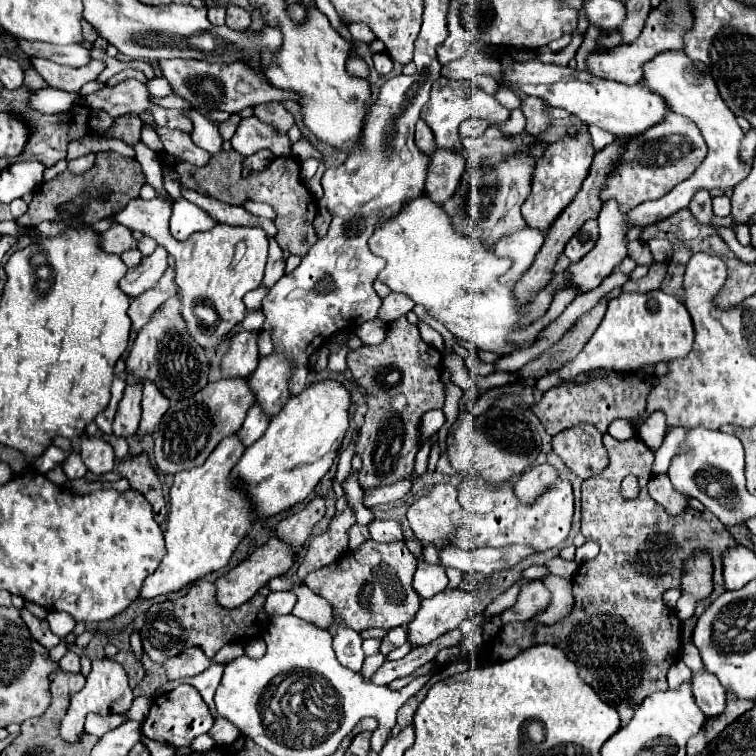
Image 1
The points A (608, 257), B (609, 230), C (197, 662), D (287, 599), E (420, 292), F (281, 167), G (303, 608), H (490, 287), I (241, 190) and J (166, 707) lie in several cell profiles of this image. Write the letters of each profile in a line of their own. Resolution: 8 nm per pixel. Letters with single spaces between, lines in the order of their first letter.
A B
C
D
E H
F I
G
J

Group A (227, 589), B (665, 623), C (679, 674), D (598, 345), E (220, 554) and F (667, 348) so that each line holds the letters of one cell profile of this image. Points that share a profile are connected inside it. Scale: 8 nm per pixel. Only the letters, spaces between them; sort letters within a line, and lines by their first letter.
A
B
C
D F
E

